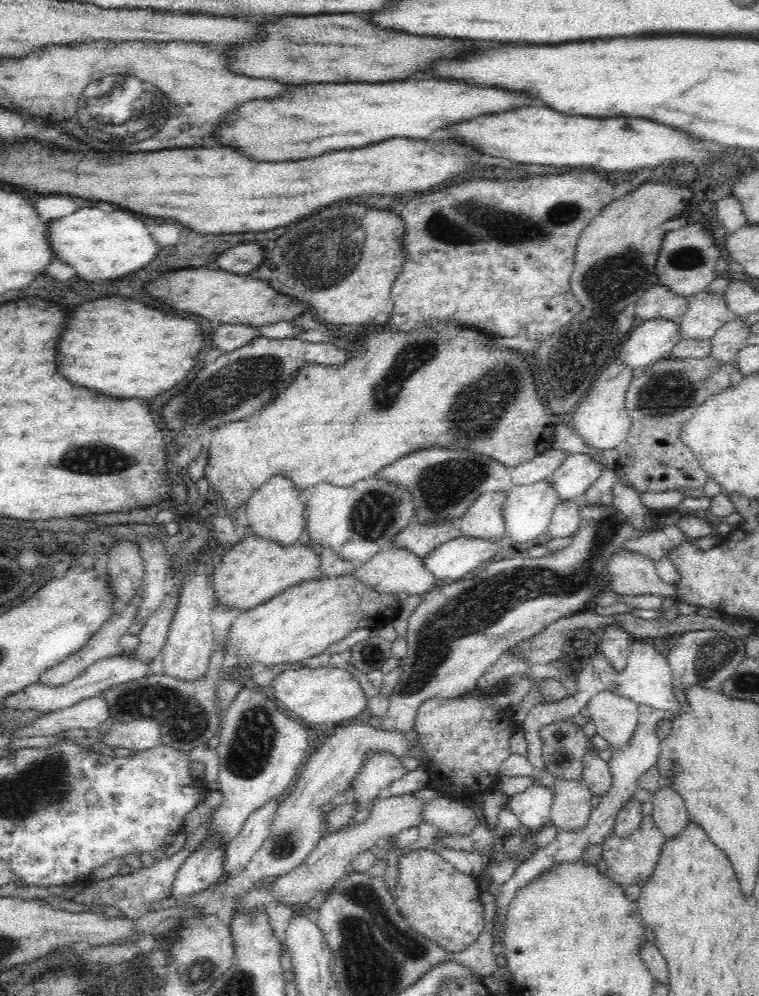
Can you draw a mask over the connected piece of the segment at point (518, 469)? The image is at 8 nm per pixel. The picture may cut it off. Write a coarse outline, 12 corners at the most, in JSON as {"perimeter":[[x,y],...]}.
{"perimeter":[[551,447],[514,466],[520,486],[548,479],[568,455]]}

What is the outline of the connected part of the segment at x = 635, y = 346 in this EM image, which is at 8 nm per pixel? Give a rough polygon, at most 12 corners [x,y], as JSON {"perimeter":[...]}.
{"perimeter":[[651,318],[633,328],[619,360],[647,367],[678,344],[678,320]]}

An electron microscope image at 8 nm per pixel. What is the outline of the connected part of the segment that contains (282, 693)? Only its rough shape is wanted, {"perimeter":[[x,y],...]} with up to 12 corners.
{"perimeter":[[347,666],[285,670],[268,690],[312,727],[354,720],[368,702]]}

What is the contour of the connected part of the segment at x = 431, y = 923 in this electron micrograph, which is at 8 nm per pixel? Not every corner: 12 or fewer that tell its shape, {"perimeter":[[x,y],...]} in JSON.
{"perimeter":[[430,848],[397,860],[402,918],[444,950],[483,931],[475,874]]}

